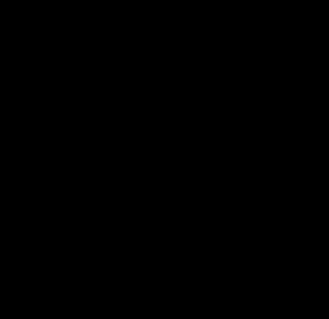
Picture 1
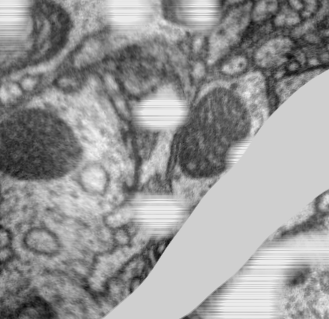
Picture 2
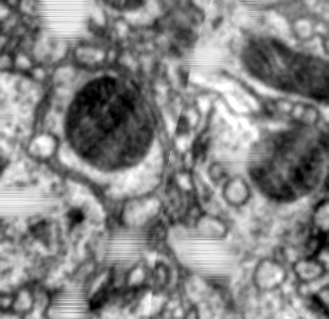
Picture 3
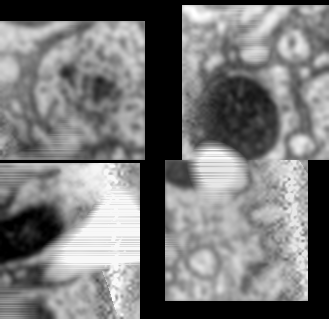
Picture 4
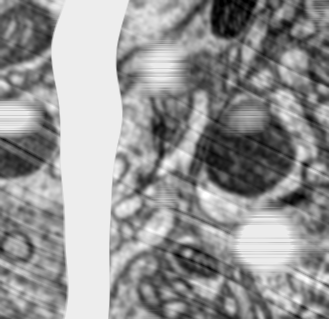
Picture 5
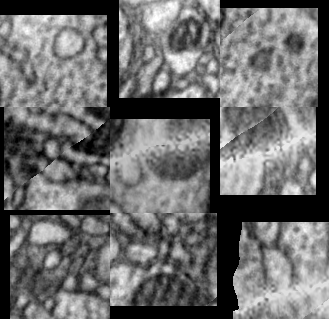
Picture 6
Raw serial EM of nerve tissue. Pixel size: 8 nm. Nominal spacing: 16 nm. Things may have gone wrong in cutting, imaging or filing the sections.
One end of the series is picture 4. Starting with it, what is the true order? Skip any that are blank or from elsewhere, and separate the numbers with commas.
4, 3, 6, 5, 2

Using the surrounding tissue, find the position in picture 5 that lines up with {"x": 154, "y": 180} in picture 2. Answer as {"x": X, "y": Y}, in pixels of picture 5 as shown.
{"x": 173, "y": 177}

